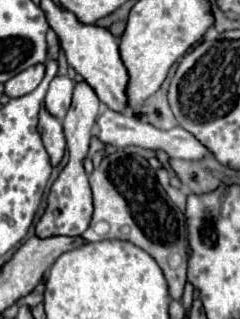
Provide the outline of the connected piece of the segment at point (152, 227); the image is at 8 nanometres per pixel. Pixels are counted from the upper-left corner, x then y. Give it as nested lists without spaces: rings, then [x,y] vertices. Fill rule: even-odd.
[[[117,150],[105,156],[99,168],[93,170],[93,174],[89,176],[89,184],[93,190],[95,212],[91,226],[83,234],[83,240],[99,242],[105,238],[121,238],[143,248],[163,270],[171,298],[181,300],[187,282],[185,218],[183,212],[165,194],[163,186],[157,182],[157,174],[153,178],[153,168],[149,166],[149,162],[139,154]],[[121,192],[135,192],[135,216],[131,212],[131,206],[127,204],[127,198]]]

